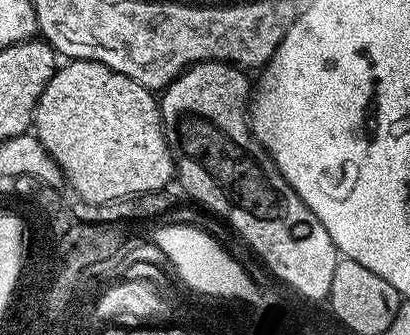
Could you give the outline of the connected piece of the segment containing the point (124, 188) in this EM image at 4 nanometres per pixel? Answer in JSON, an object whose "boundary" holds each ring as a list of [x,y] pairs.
{"boundary":[[[73,59],[65,62],[66,66],[55,68],[52,79],[44,87],[40,95],[37,107],[34,108],[34,120],[32,122],[32,133],[38,137],[47,154],[55,160],[62,169],[64,181],[82,196],[81,200],[87,205],[99,205],[112,199],[121,197],[133,197],[135,193],[156,193],[167,188],[169,181],[173,182],[176,177],[174,159],[170,155],[170,148],[166,146],[166,133],[162,129],[162,113],[158,109],[159,98],[149,89],[145,89],[140,83],[128,79],[128,75],[114,73],[112,67],[104,67],[104,63],[95,61],[76,61]]]}

